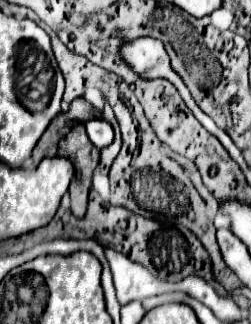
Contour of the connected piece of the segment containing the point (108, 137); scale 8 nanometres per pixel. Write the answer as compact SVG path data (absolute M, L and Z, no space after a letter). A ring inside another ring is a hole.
M102 119L88 121L86 123L86 131L88 131L88 137L90 137L92 145L98 147L98 149L104 149L114 141L114 131L112 131L110 123L106 123Z

